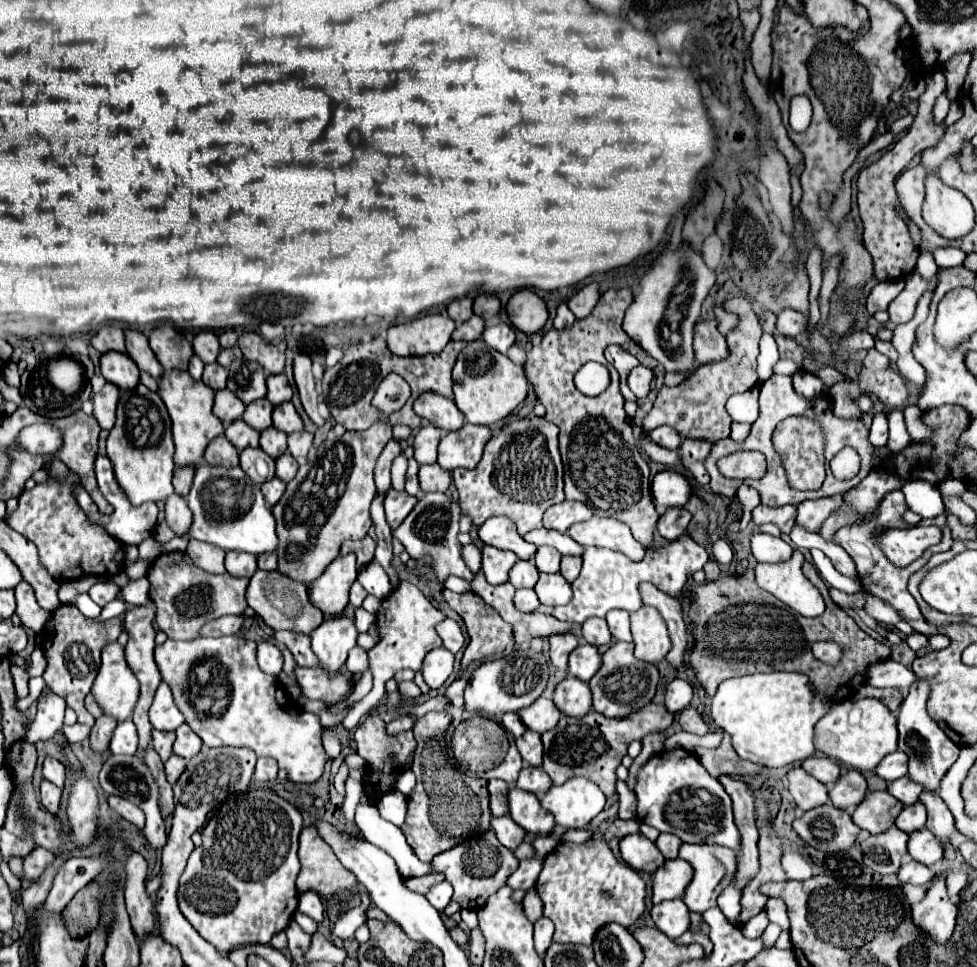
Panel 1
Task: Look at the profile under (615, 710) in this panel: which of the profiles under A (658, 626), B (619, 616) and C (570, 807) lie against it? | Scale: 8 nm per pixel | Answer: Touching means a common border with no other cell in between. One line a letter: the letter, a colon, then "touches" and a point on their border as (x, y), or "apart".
A: touches (640, 659)
B: touches (625, 641)
C: apart

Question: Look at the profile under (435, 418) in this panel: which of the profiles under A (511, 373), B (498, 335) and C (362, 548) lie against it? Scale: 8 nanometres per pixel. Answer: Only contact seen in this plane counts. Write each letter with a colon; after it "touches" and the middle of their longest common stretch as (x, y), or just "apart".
A: touches (459, 410)
B: apart
C: apart

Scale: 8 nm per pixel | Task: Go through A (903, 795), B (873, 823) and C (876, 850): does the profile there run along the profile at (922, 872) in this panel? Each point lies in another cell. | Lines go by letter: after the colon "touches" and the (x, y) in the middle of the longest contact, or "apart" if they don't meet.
A: apart
B: apart
C: touches (901, 864)

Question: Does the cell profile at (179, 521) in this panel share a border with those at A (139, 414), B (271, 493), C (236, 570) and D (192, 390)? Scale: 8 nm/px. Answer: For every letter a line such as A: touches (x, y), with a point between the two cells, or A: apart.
A: touches (167, 497)
B: apart
C: apart
D: apart

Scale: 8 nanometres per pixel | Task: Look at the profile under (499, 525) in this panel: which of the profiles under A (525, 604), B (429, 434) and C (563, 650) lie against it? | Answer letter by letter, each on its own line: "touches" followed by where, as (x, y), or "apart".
A: apart
B: apart
C: apart

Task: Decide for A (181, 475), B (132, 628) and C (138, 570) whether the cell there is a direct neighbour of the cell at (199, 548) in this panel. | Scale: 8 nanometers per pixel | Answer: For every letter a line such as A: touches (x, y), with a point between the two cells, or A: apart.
A: apart
B: apart
C: apart

